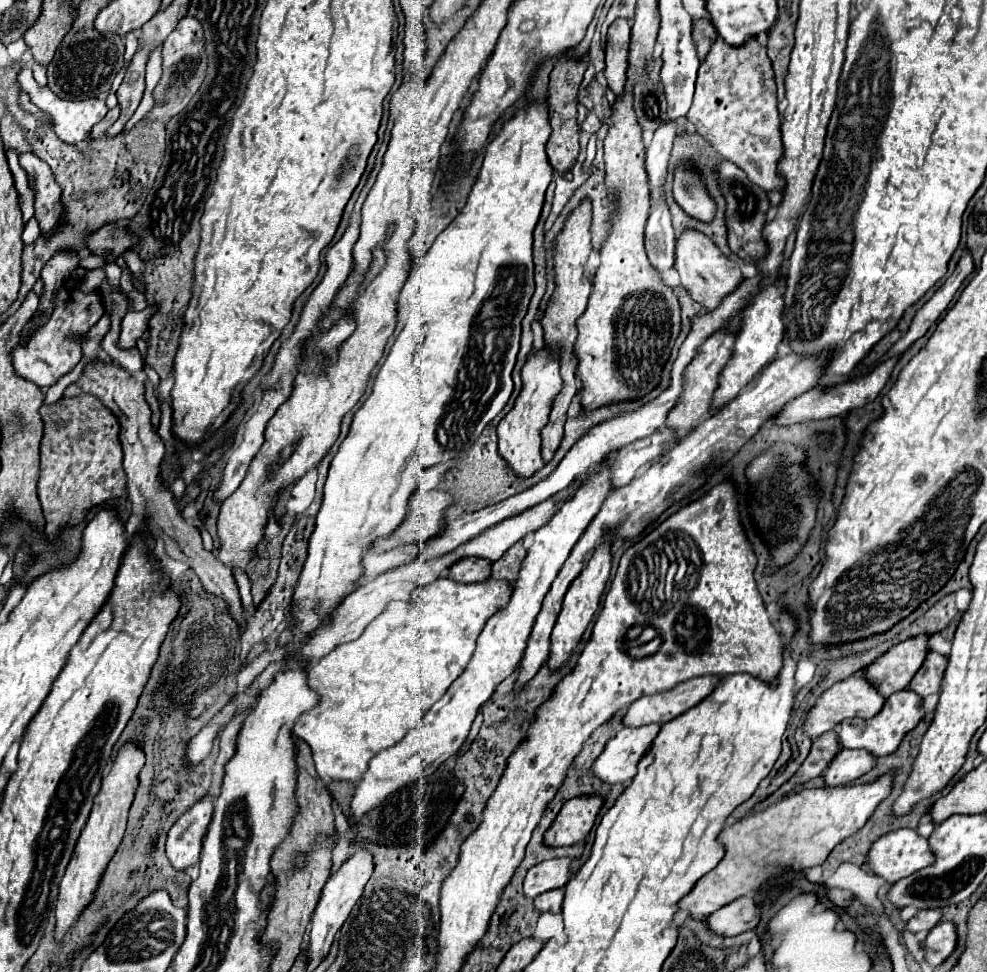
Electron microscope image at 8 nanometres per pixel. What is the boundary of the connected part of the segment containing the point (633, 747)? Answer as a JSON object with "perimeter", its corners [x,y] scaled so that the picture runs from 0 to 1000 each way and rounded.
{"perimeter":[[[657,745],[646,749],[630,749],[616,761],[612,774],[600,786],[600,796],[616,807],[634,807],[644,798],[644,786],[665,759],[669,747]]]}

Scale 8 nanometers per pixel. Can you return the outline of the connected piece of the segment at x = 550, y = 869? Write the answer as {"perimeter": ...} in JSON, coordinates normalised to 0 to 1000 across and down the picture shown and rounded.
{"perimeter":[[[563,883],[563,885],[553,885],[539,891],[531,903],[531,914],[529,914],[531,922],[539,926],[553,916],[571,912],[580,901],[575,889],[578,889],[578,883]]]}

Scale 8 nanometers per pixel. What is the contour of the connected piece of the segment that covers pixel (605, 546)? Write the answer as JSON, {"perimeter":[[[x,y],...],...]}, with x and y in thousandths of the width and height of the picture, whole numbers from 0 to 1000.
{"perimeter":[[[610,558],[602,564],[594,584],[580,597],[573,613],[571,613],[571,619],[569,619],[569,630],[563,638],[563,644],[559,648],[559,665],[557,665],[557,687],[563,689],[565,685],[569,685],[578,671],[582,669],[582,665],[586,663],[586,658],[590,656],[594,644],[598,642],[598,638],[602,636],[604,628],[606,628],[606,621],[608,621],[608,613],[612,609],[612,603],[614,603],[614,597],[618,593],[618,578],[620,578],[620,570],[618,570],[618,564],[620,564],[620,558]]]}

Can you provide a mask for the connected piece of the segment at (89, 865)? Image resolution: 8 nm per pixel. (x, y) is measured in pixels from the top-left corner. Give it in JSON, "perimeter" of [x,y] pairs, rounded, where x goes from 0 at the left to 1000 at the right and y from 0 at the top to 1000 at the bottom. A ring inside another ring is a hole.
{"perimeter":[[[130,761],[122,772],[120,778],[116,780],[116,784],[111,786],[109,796],[103,800],[103,809],[101,815],[95,821],[95,829],[93,835],[81,856],[81,862],[75,870],[71,889],[67,893],[67,899],[61,907],[61,920],[59,920],[59,930],[57,930],[57,965],[61,967],[65,963],[65,959],[71,955],[71,951],[79,944],[79,940],[85,936],[85,932],[93,926],[93,920],[101,907],[103,897],[107,895],[107,889],[111,887],[113,879],[118,877],[124,860],[126,860],[126,852],[128,852],[128,842],[130,842],[130,833],[134,829],[138,811],[140,811],[140,796],[146,790],[146,774],[144,767],[140,767],[142,763],[138,761]]]}

